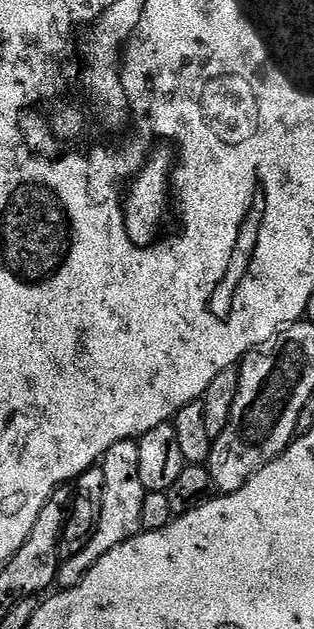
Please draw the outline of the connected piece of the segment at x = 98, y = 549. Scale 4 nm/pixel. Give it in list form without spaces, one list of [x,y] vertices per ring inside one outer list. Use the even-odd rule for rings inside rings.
[[[135,440],[119,441],[106,451],[106,455],[99,462],[98,468],[106,479],[106,487],[102,487],[102,515],[96,524],[96,530],[92,532],[91,539],[78,551],[78,555],[66,557],[61,560],[60,570],[56,576],[56,585],[60,589],[69,589],[78,583],[114,547],[126,543],[136,536],[142,529],[142,499],[145,489],[142,487],[142,475],[138,475],[138,444]]]

